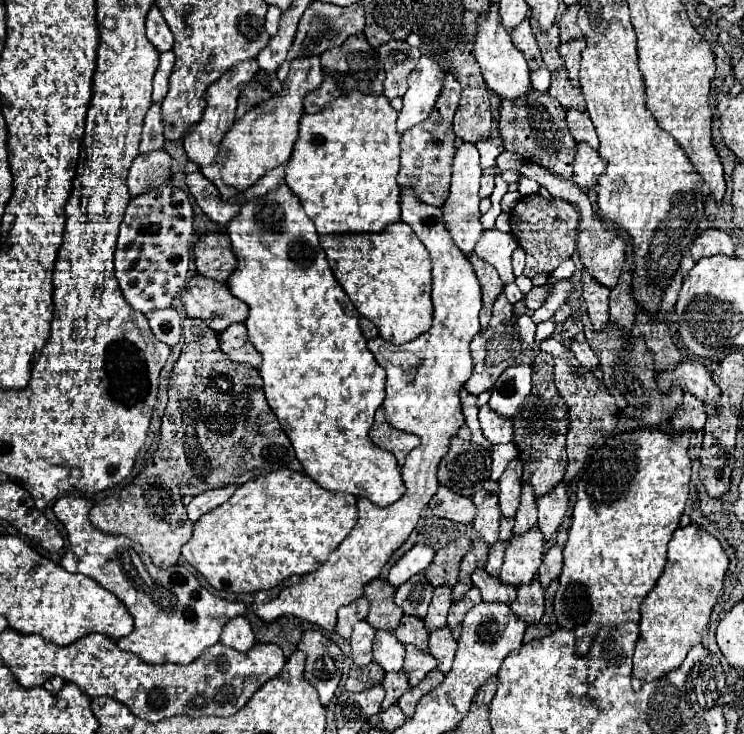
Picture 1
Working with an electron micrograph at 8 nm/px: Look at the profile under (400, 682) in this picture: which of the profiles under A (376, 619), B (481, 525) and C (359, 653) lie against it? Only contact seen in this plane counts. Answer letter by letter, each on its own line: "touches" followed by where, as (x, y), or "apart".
A: apart
B: apart
C: apart

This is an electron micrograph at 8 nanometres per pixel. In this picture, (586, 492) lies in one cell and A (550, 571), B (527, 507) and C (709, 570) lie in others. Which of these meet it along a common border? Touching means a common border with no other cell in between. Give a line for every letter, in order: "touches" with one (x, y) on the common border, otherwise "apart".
A: touches (562, 562)
B: apart
C: touches (659, 577)

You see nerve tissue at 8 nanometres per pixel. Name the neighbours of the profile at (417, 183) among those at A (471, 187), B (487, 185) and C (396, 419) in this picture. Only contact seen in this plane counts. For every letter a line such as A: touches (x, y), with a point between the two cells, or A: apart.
A: touches (450, 178)
B: apart
C: touches (418, 198)

